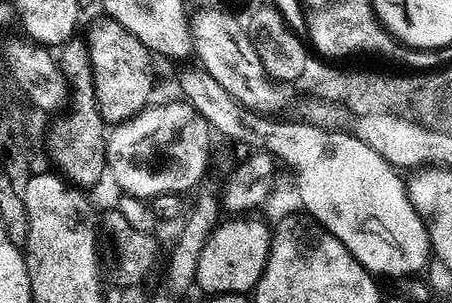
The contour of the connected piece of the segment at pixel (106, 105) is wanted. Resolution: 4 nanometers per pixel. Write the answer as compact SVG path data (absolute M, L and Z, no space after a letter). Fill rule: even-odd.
M109 17L101 18L91 25L90 32L85 32L84 38L90 46L98 112L103 123L113 125L136 117L151 102L150 94L154 91L154 71L150 68L152 53L139 39L132 37L124 25Z

